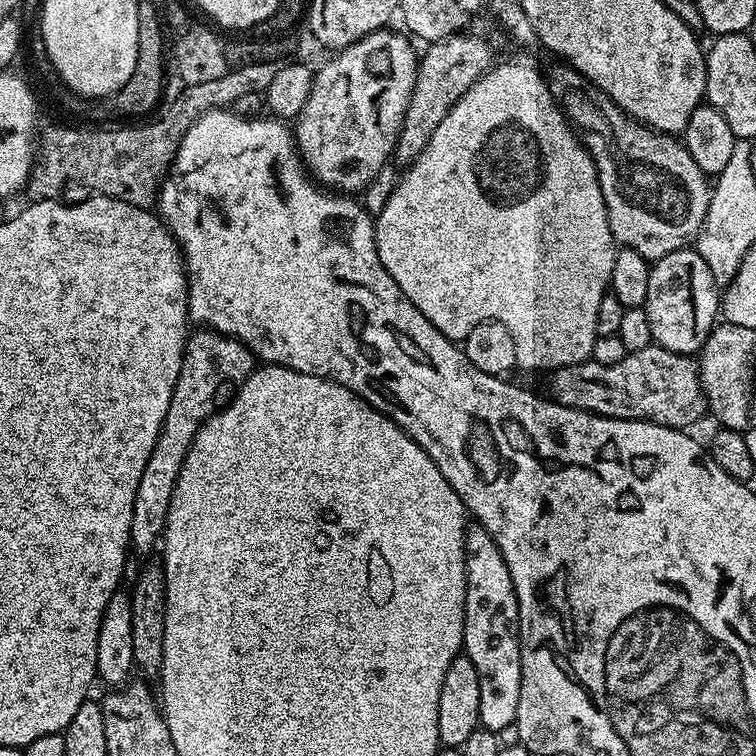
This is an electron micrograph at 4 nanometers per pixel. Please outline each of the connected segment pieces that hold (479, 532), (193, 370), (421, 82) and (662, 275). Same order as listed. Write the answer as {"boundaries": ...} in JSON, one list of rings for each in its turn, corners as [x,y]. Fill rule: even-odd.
{"boundaries":[[[[475,522],[464,529],[462,575],[466,578],[462,652],[474,662],[474,670],[478,670],[478,690],[482,690],[481,725],[500,734],[503,728],[511,729],[516,723],[518,694],[522,686],[518,598],[514,594],[510,570],[498,546],[486,529]]],[[[196,330],[187,337],[182,370],[170,398],[170,410],[166,410],[158,442],[154,442],[154,450],[150,450],[146,470],[142,470],[142,478],[138,481],[138,494],[134,494],[130,548],[135,555],[137,552],[140,556],[148,556],[155,548],[157,551],[170,512],[170,500],[174,498],[176,479],[196,432],[215,412],[232,401],[236,391],[243,386],[253,370],[252,351],[236,337],[223,336],[220,332],[211,330]]],[[[461,30],[453,36],[441,40],[433,40],[419,57],[414,78],[414,90],[410,94],[410,106],[406,106],[406,114],[402,118],[400,133],[396,139],[394,160],[401,166],[412,164],[426,150],[430,142],[430,134],[438,130],[438,122],[450,114],[462,96],[468,94],[470,86],[478,82],[493,63],[492,52],[488,49],[488,40],[476,32]]],[[[689,246],[674,250],[651,265],[650,286],[646,286],[646,302],[643,309],[646,318],[650,318],[650,334],[652,335],[652,344],[655,347],[665,348],[683,356],[699,353],[717,323],[721,308],[721,289],[717,285],[714,274],[710,274],[710,266],[706,266],[706,262],[702,262],[702,258],[696,253],[695,247]]]]}

